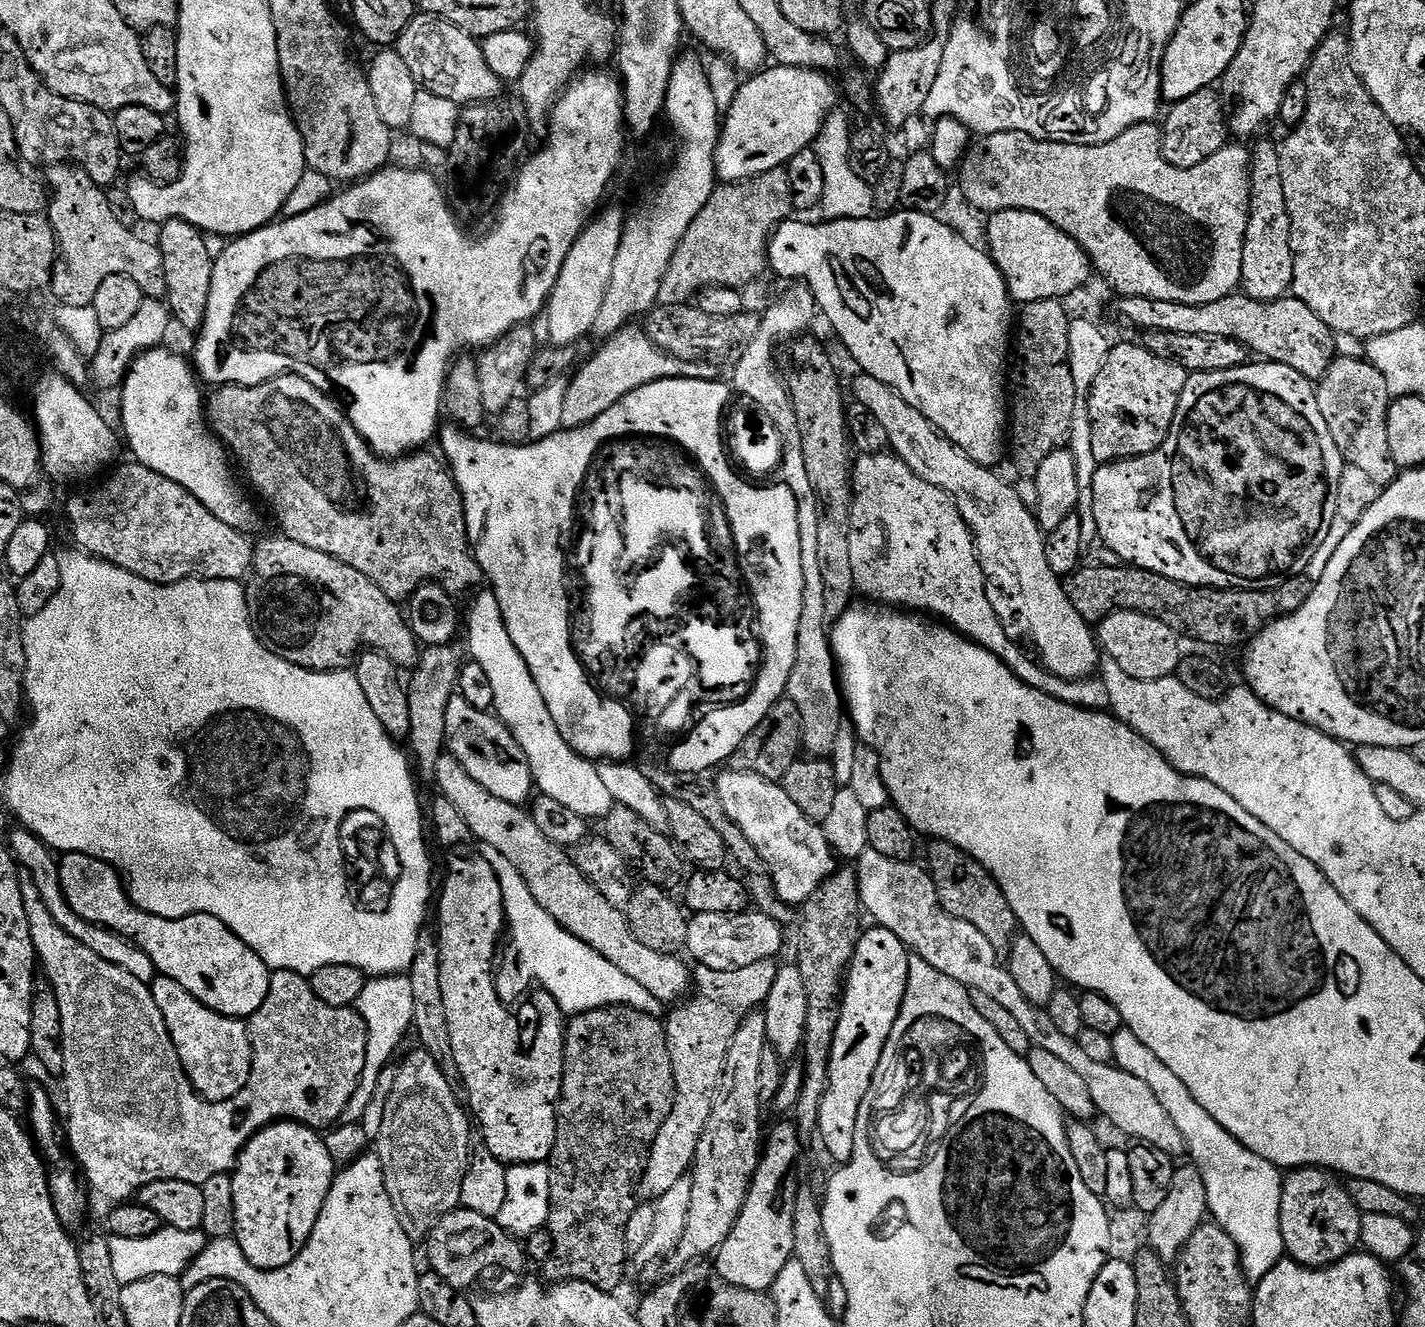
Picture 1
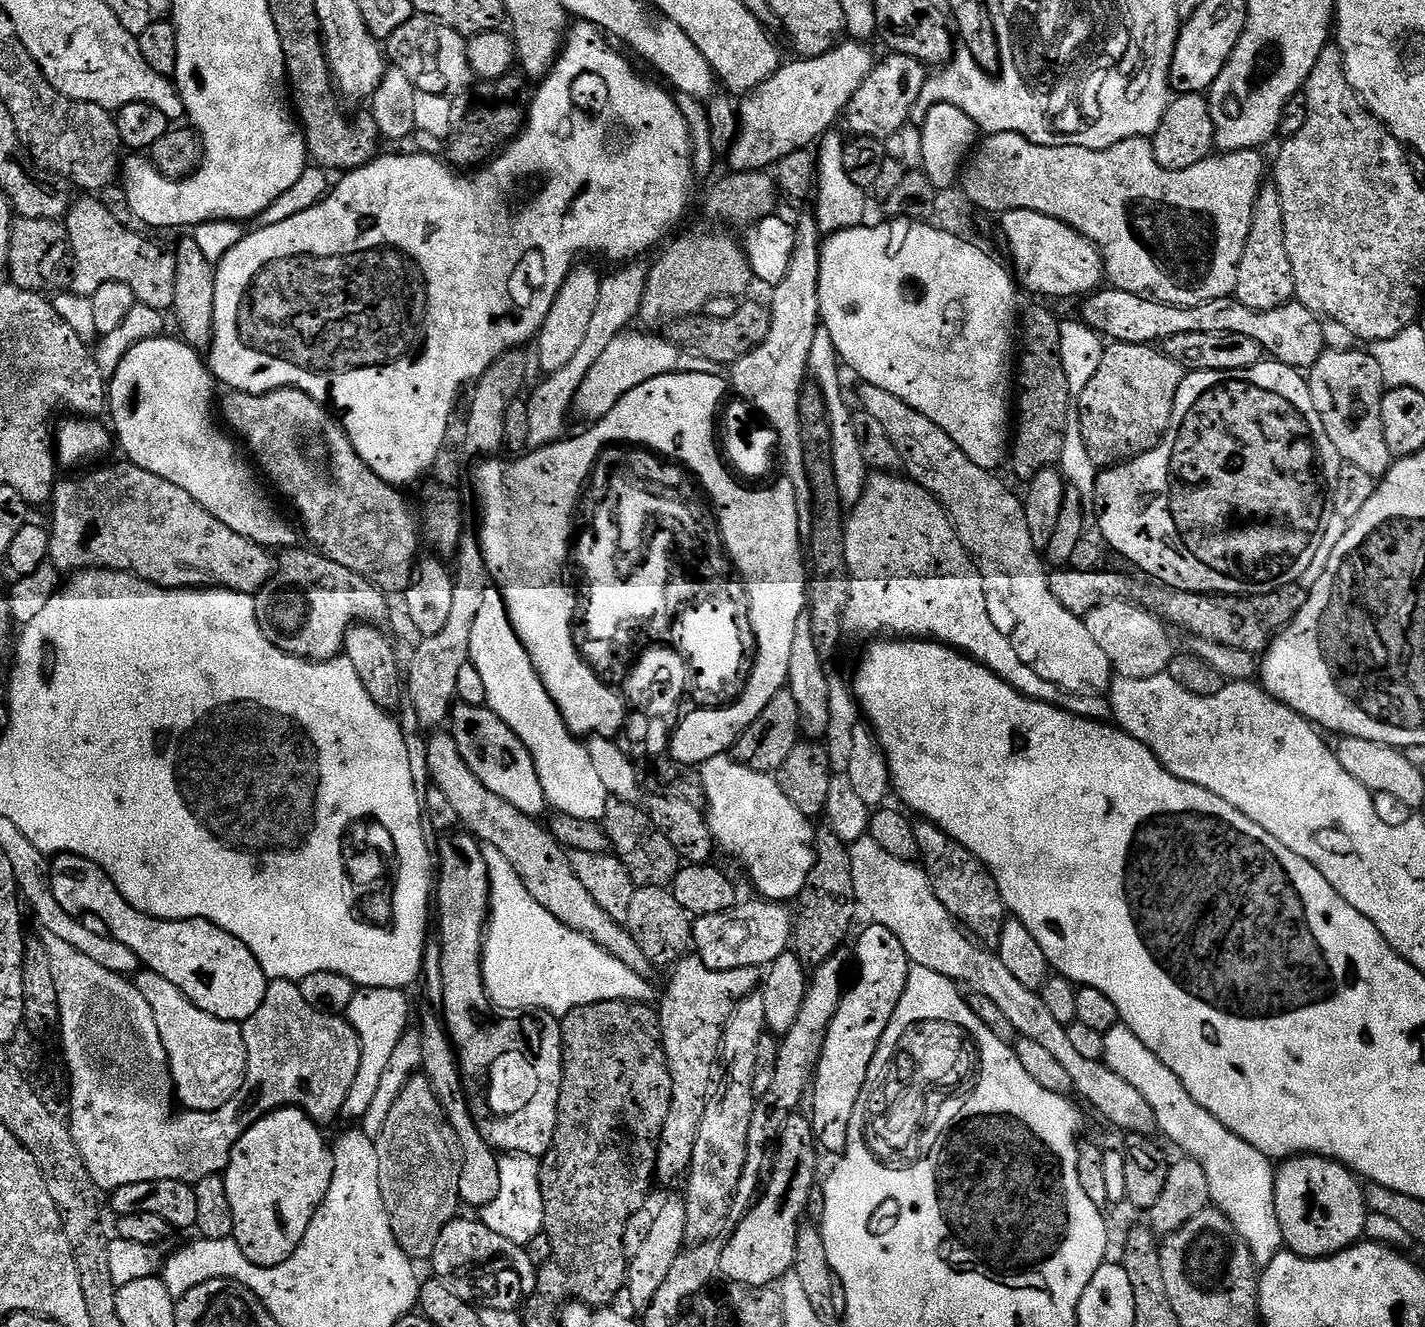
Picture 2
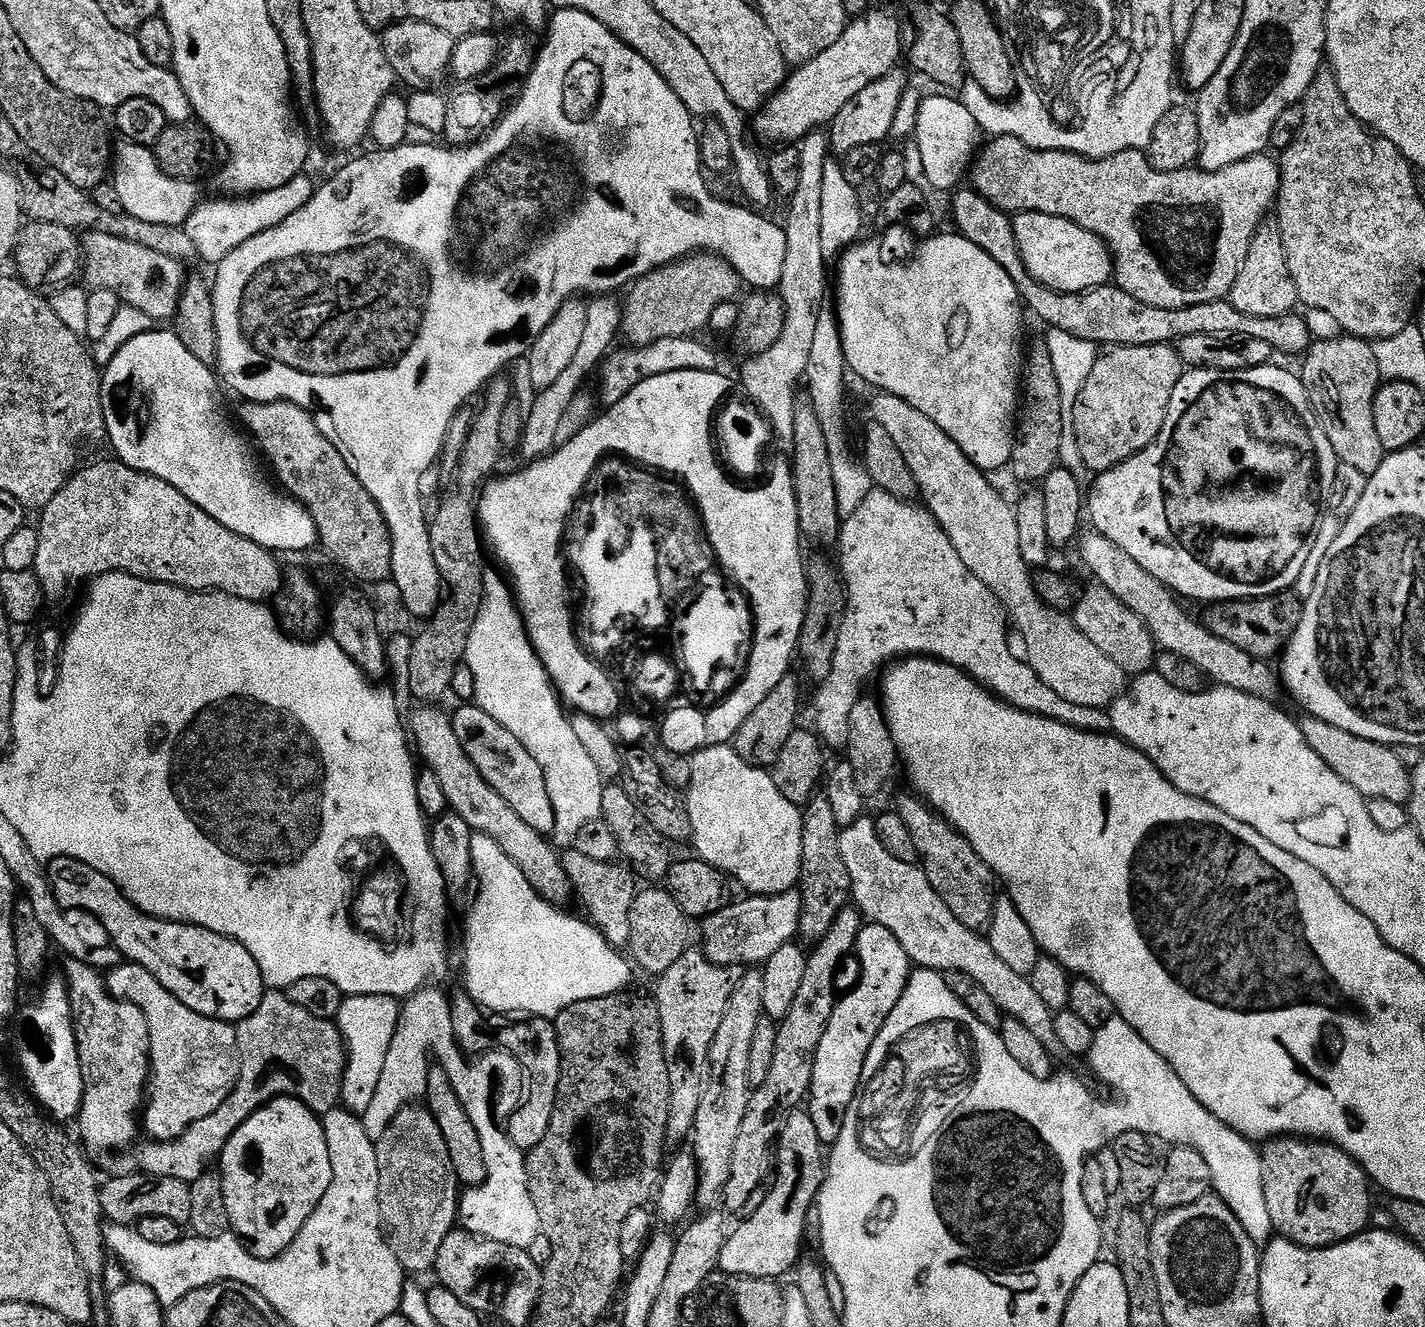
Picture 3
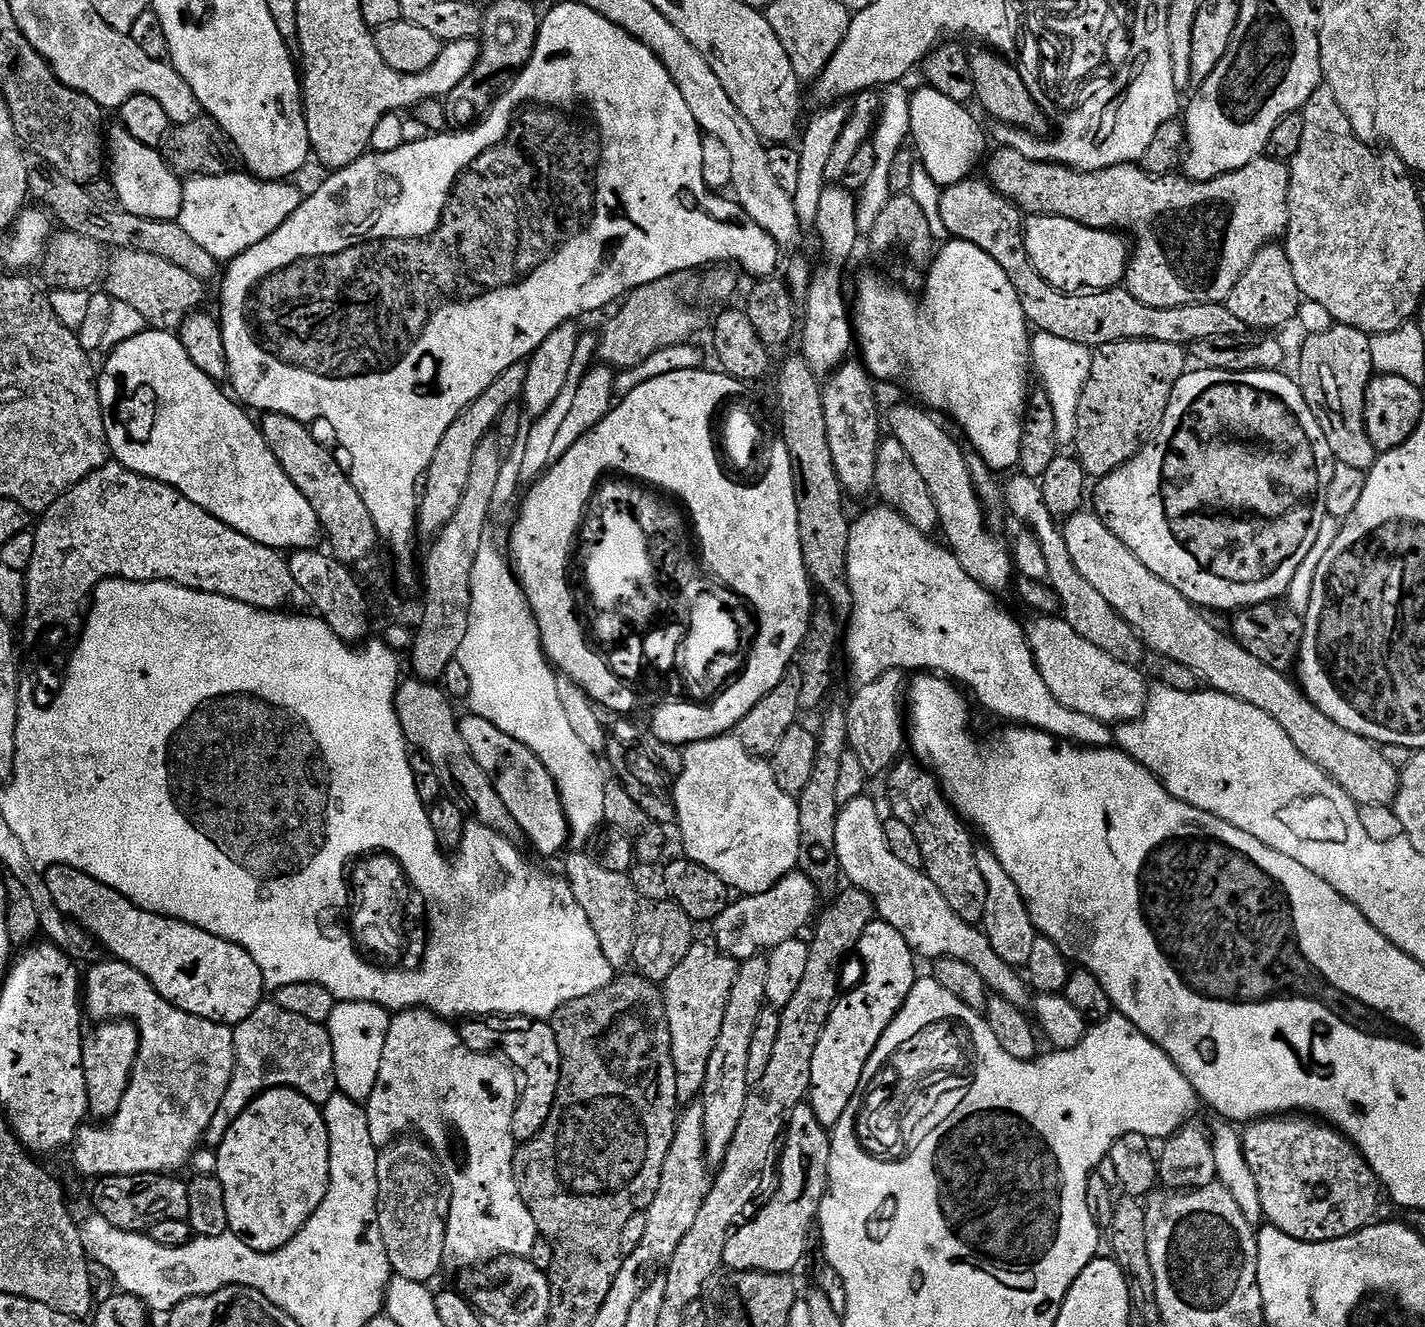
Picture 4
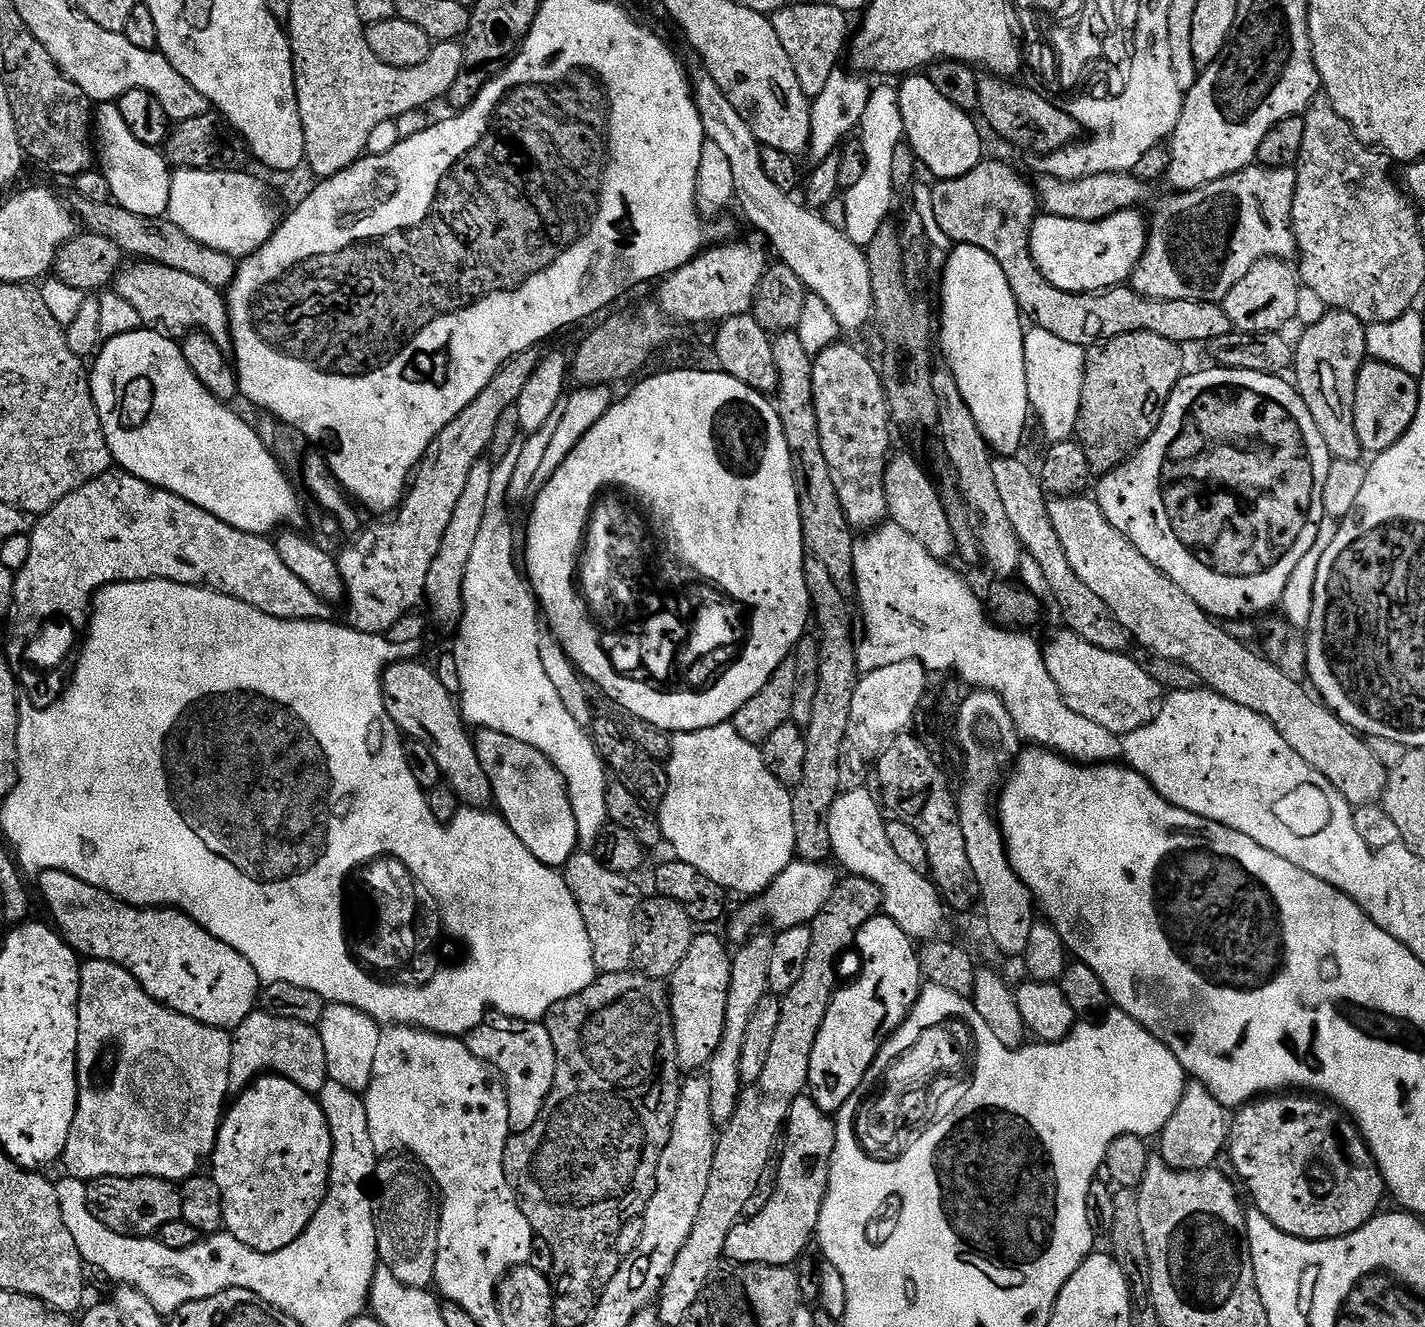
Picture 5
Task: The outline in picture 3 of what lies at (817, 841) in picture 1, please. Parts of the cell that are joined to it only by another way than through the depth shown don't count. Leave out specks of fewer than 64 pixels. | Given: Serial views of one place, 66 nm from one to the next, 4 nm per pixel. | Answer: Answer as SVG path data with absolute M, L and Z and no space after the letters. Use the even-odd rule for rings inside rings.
M728 744L695 753L691 768L686 807L695 855L735 883L737 880L752 896L793 891L800 883L802 870L801 809L782 798L782 790L774 786L765 769L746 763Z

